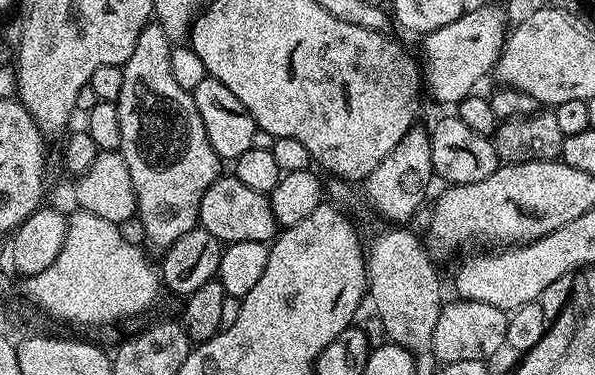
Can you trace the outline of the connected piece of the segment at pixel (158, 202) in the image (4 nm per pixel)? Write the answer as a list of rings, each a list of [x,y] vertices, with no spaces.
[[[159,23],[147,25],[142,35],[138,35],[138,43],[134,43],[130,59],[122,66],[122,95],[118,95],[114,102],[118,123],[122,123],[122,143],[118,152],[126,159],[126,167],[130,167],[130,179],[136,188],[138,222],[144,228],[149,243],[157,245],[160,251],[186,235],[186,231],[197,228],[204,189],[210,187],[210,183],[214,183],[222,173],[222,158],[216,154],[214,147],[210,147],[210,139],[206,139],[206,127],[202,124],[202,115],[198,115],[198,107],[194,107],[191,92],[178,87],[170,71],[173,48],[173,42]]]

